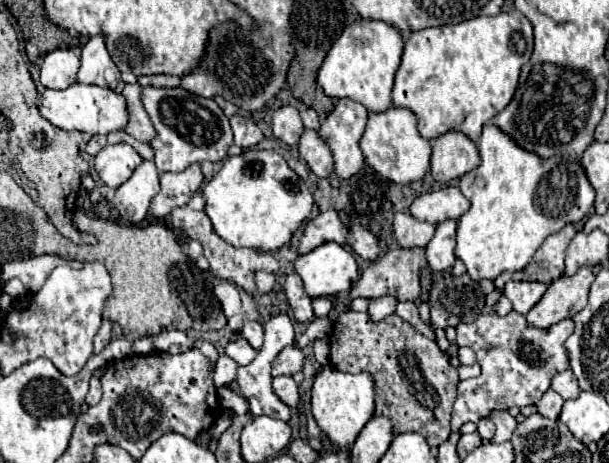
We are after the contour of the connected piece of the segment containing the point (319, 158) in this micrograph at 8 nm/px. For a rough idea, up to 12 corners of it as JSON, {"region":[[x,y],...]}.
{"region":[[303,131],[299,155],[317,177],[333,173],[333,155],[317,131]]}

